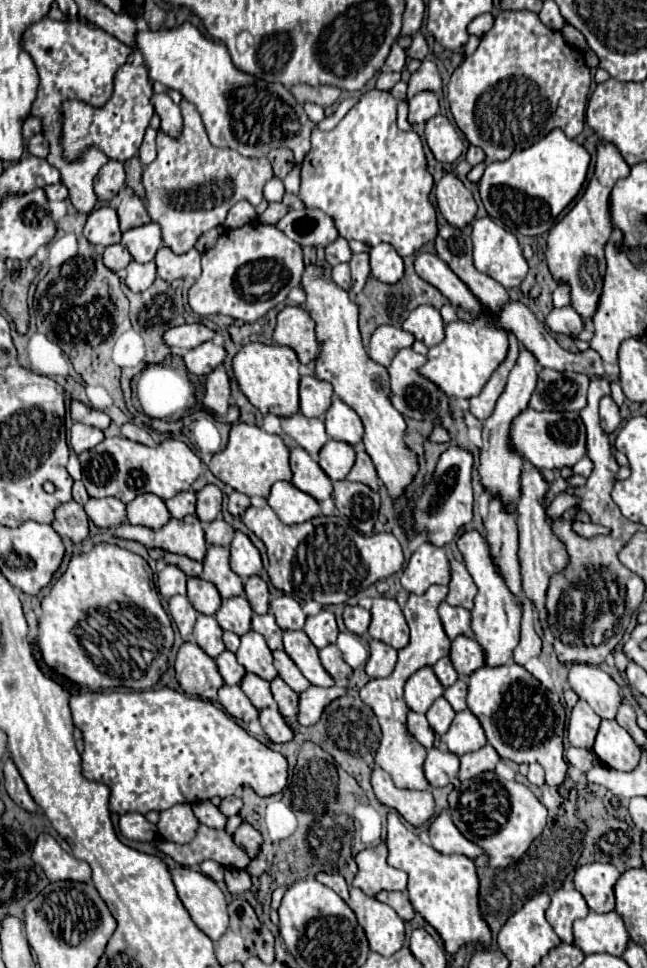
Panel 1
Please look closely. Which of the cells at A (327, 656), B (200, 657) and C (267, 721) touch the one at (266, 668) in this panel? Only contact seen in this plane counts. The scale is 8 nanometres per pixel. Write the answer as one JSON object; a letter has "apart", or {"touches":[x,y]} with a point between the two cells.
{"A":"apart","B":"apart","C":"apart"}

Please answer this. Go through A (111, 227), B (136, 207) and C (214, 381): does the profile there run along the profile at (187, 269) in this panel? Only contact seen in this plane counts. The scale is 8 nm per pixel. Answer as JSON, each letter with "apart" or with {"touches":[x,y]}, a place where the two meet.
{"A":"apart","B":"apart","C":"apart"}

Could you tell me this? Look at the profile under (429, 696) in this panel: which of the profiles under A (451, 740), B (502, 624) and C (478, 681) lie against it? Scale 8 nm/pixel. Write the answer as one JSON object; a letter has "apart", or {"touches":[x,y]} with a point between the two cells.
{"A":"apart","B":"apart","C":"apart"}

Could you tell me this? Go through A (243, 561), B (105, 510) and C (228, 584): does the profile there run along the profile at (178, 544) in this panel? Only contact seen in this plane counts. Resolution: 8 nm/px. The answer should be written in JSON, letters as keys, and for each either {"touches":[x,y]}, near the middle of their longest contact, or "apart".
{"A":"apart","B":{"touches":[121,524]},"C":{"touches":[206,554]}}

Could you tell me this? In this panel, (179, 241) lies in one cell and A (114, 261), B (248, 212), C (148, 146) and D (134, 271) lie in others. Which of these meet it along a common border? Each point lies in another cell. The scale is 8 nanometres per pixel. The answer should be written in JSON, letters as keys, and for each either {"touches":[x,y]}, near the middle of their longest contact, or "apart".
{"A":"apart","B":{"touches":[234,204]},"C":{"touches":[156,151]},"D":"apart"}

